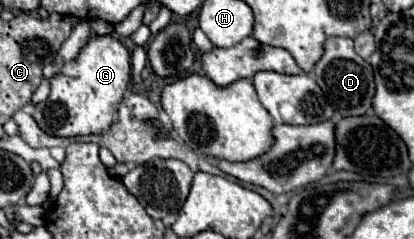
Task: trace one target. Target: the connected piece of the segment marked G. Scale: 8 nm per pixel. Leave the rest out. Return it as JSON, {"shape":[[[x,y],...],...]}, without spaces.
{"shape":[[[91,35],[83,45],[79,55],[65,63],[61,73],[51,79],[51,95],[45,103],[35,105],[35,121],[49,135],[75,137],[75,135],[91,135],[105,133],[117,111],[123,93],[127,91],[131,79],[131,53],[127,47],[115,37],[109,35]]]}

